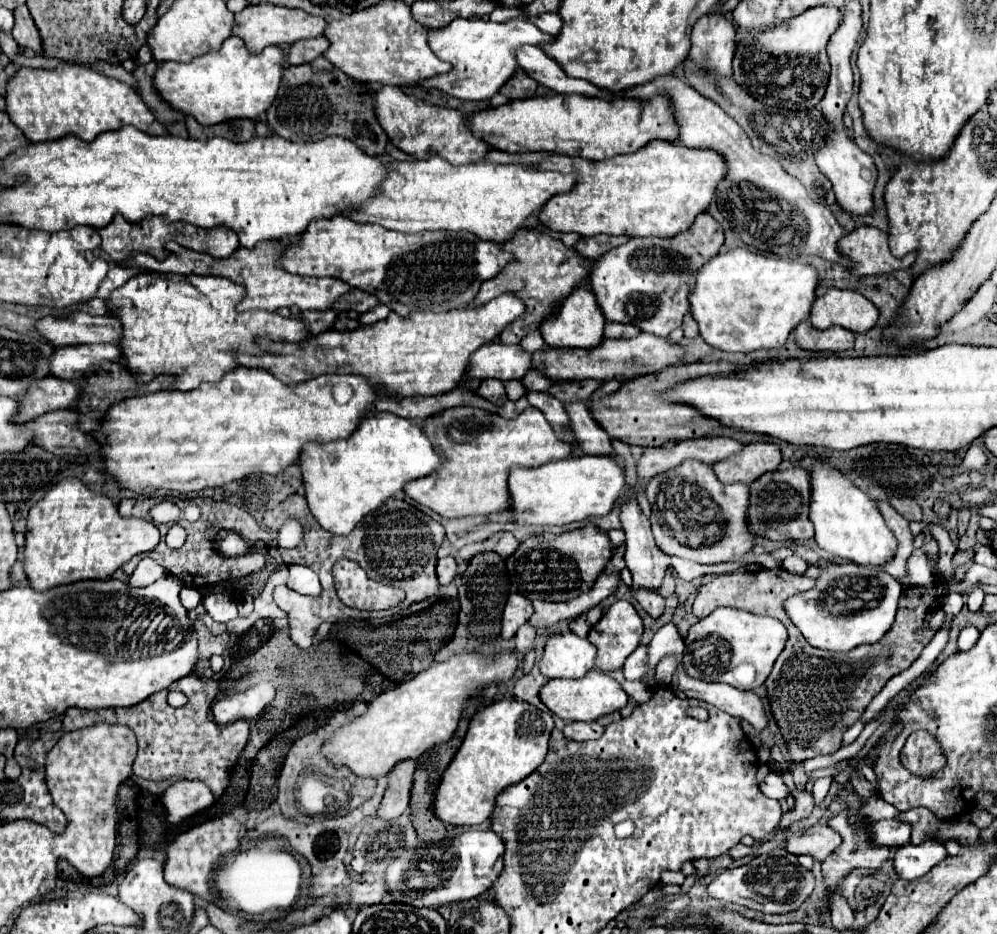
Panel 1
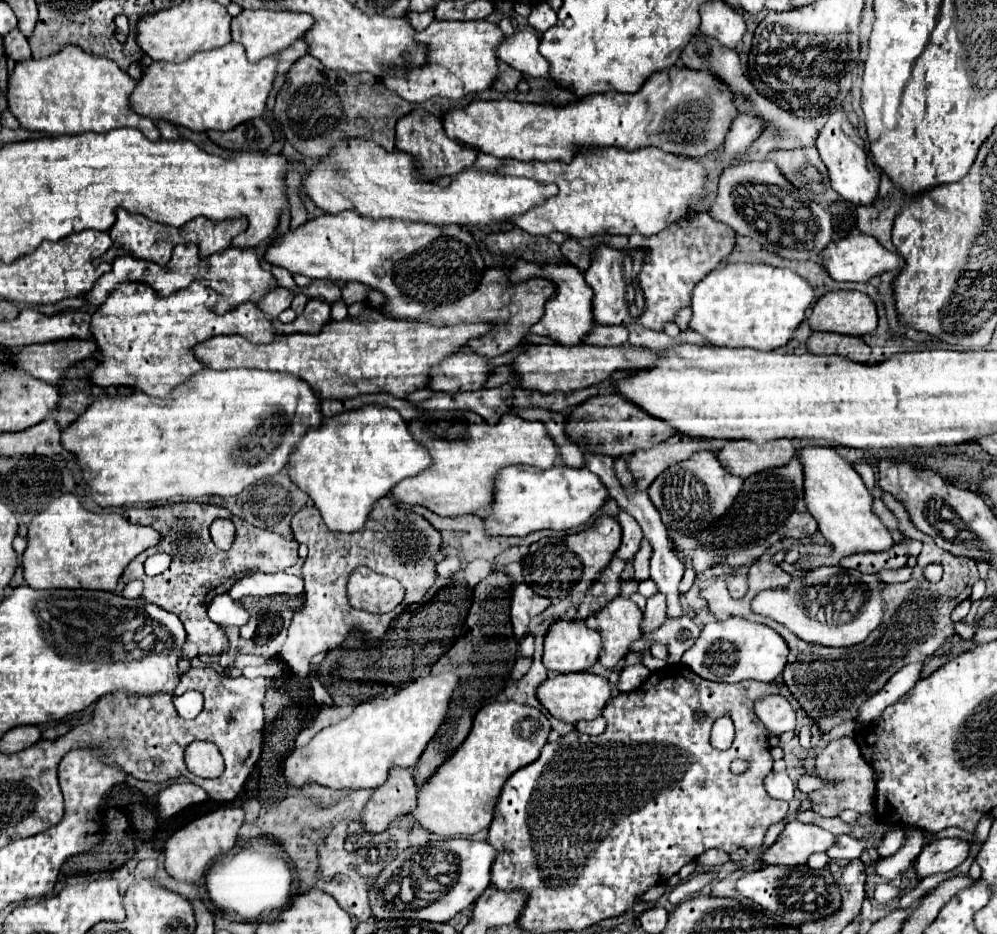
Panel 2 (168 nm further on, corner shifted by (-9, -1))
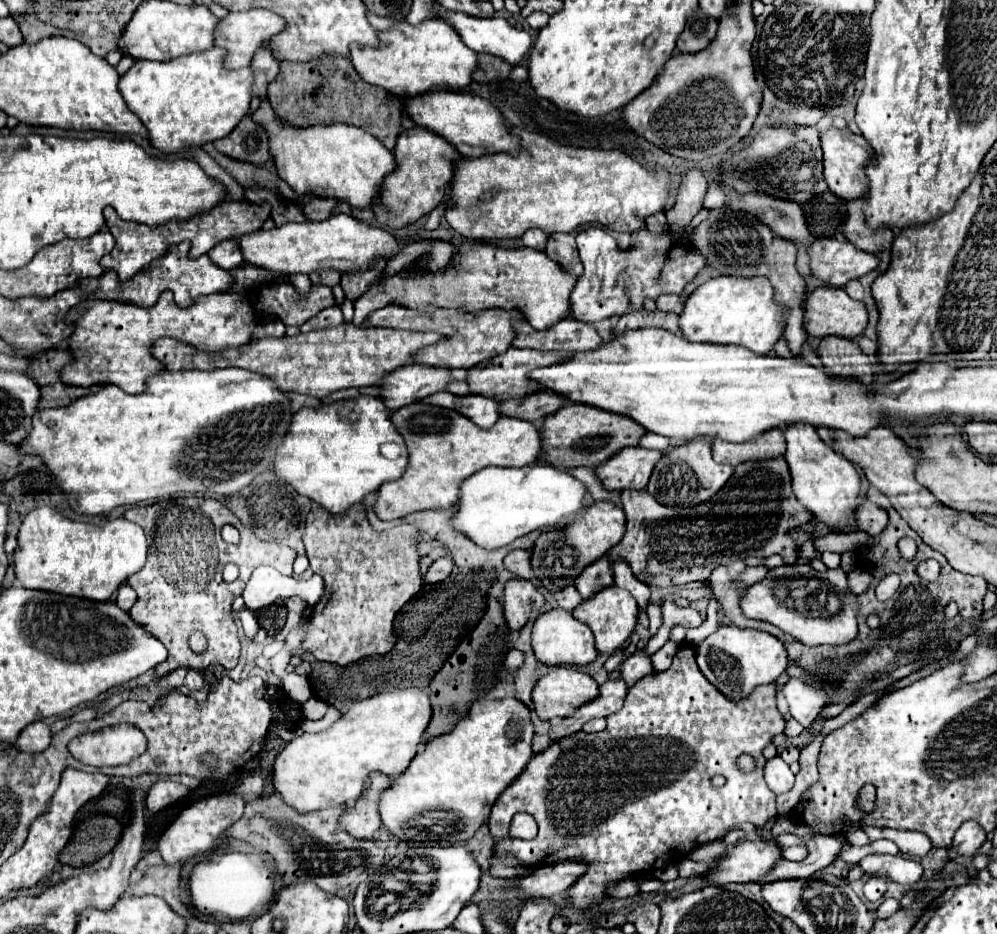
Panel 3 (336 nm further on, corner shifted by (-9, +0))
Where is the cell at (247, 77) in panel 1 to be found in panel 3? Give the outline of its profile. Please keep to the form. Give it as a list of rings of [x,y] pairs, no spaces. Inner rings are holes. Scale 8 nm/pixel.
[[[212,47],[206,53],[190,53],[168,63],[134,61],[120,77],[120,91],[128,109],[148,129],[152,147],[162,153],[180,153],[188,147],[226,137],[250,109],[252,69],[226,69],[224,49]]]

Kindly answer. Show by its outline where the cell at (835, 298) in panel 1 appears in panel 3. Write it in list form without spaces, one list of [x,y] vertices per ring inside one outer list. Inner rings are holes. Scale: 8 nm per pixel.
[[[818,287],[814,289],[808,299],[806,299],[806,313],[804,313],[804,331],[810,337],[822,339],[828,335],[836,335],[836,337],[844,337],[844,339],[854,339],[858,337],[866,323],[868,323],[868,313],[862,301],[854,301],[848,297],[848,293],[844,289],[836,289],[836,287]]]

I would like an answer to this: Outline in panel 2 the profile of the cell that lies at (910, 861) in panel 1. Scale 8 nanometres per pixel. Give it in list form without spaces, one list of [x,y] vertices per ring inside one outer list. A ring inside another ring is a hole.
[[[940,838],[922,848],[914,860],[914,870],[918,878],[928,878],[932,874],[944,874],[958,868],[970,852],[966,840],[958,838]]]

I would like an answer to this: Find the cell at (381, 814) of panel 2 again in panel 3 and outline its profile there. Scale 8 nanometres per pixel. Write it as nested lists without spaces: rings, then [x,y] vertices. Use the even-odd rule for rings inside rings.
[[[372,773],[366,779],[366,789],[362,791],[362,797],[358,797],[356,803],[348,805],[348,809],[338,819],[342,831],[346,831],[354,839],[372,839],[372,835],[382,825],[378,815],[378,797],[384,789],[390,787],[390,783],[390,777],[382,773]]]

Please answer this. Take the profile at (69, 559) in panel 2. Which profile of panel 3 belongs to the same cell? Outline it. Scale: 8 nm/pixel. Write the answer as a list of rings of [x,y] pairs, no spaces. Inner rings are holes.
[[[40,507],[28,513],[26,519],[22,521],[18,533],[18,547],[14,551],[14,571],[22,587],[28,589],[42,589],[42,591],[82,597],[90,601],[108,601],[122,581],[126,581],[130,575],[142,569],[146,561],[146,551],[148,551],[148,543],[142,527],[130,523],[124,517],[110,519],[104,525],[90,525],[90,523],[70,521],[50,507]]]

